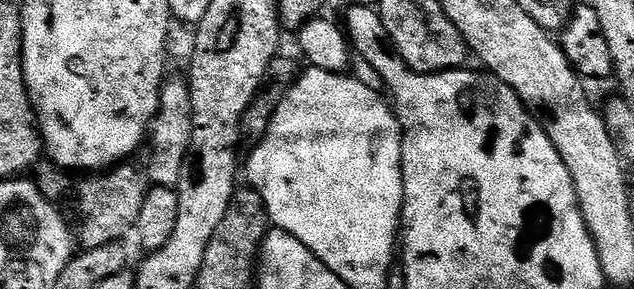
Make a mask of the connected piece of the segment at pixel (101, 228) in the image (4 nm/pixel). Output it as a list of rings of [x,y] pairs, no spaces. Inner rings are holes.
[[[42,158],[32,169],[32,179],[44,198],[48,198],[59,206],[71,204],[79,212],[78,224],[76,220],[76,240],[83,249],[108,246],[125,241],[127,239],[125,236],[129,237],[134,231],[136,218],[140,218],[140,210],[144,207],[144,198],[148,191],[145,171],[139,165],[137,168],[134,162],[123,162],[114,165],[112,168],[81,176],[59,168],[49,158]]]

